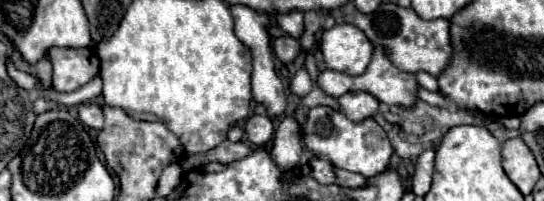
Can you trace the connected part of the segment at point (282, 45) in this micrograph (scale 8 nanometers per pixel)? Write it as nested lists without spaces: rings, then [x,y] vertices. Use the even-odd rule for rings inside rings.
[[[278,37],[278,39],[274,39],[272,49],[274,49],[276,57],[282,63],[290,63],[290,61],[294,61],[302,53],[300,39],[294,39],[294,37]]]

